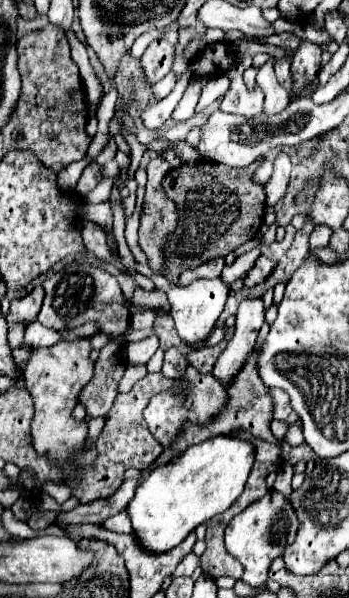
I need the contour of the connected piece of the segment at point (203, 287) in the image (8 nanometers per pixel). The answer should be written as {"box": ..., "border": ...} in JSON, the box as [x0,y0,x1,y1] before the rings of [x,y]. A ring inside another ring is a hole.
{"box":[136,261,231,345],"border":[[[137,261],[136,269],[139,273],[142,270],[143,275],[148,275],[163,293],[167,293],[169,303],[171,303],[171,317],[175,321],[175,327],[177,327],[177,333],[179,333],[181,341],[185,341],[189,345],[193,341],[203,341],[211,333],[213,325],[217,323],[217,319],[219,319],[219,315],[221,315],[221,311],[225,307],[229,291],[231,291],[229,285],[221,277],[215,277],[215,279],[197,279],[191,285],[187,285],[187,287],[175,287],[163,275],[148,272],[149,267],[146,268],[146,265],[142,265]]]}

